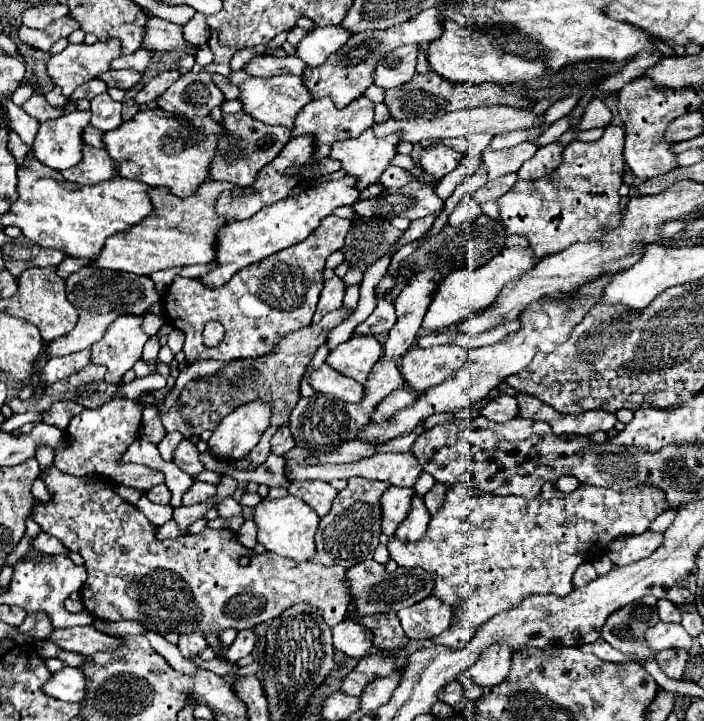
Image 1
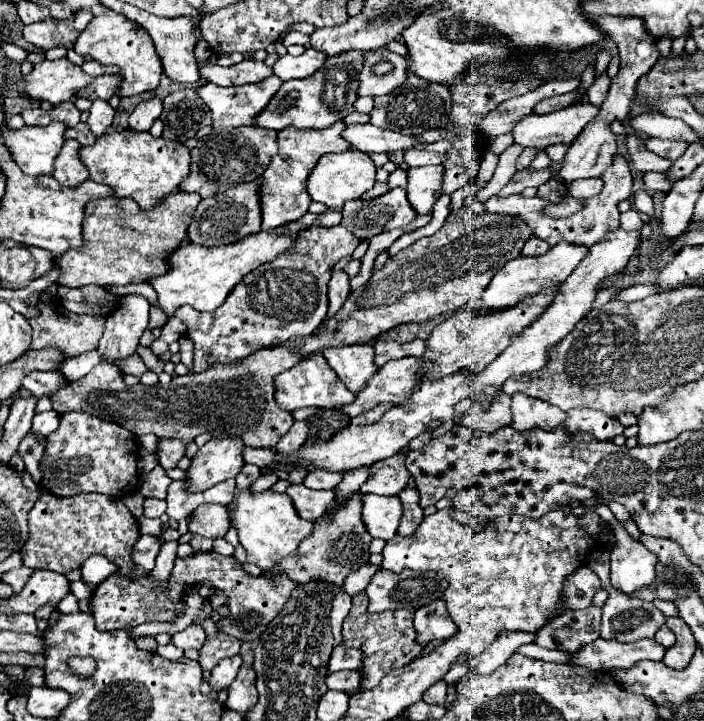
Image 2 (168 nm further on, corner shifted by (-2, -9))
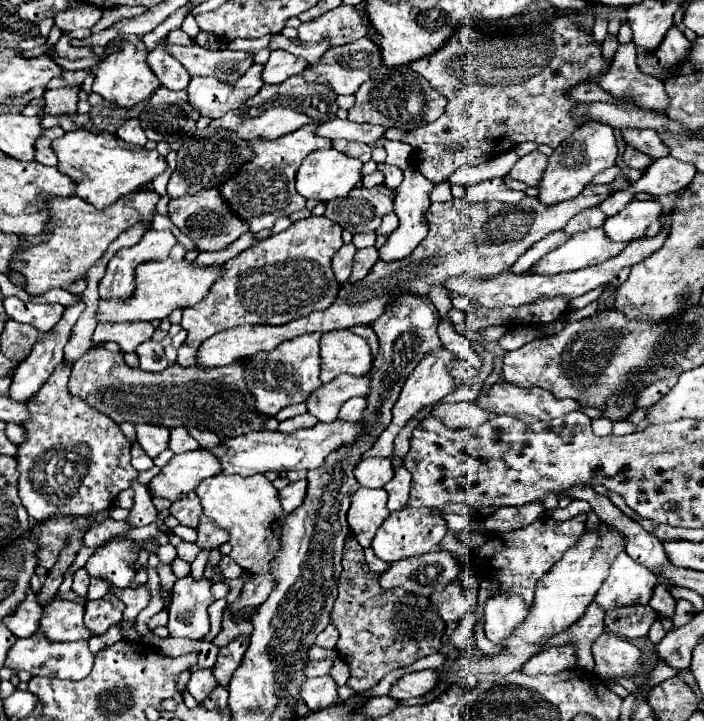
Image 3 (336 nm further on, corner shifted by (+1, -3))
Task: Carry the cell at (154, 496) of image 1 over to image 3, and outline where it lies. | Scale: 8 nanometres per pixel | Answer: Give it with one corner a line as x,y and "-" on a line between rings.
136,479
130,483
132,491
134,491
134,507
130,509
128,517
126,517
126,523
130,527
142,527
142,525
150,525
150,523
156,523
158,521
158,513
152,505
152,499
150,499
150,493
146,491
146,485
138,483

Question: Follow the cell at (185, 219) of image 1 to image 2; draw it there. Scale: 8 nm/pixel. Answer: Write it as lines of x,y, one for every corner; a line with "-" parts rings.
173,193
157,209
143,211
133,199
97,199
85,209
85,249
69,251
55,257
61,267
59,285
129,285
143,283
153,277
165,275
171,269
169,257
187,241
187,227
193,221
201,197
197,193

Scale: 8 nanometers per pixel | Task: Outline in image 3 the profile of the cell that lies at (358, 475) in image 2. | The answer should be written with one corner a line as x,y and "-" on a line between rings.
442,347
442,351
438,351
438,355
426,355
418,367
412,371
412,375
406,379
404,387
402,387
402,393
392,409
392,423
390,427
378,437
376,445
364,453
364,457
390,457
392,455
392,449
394,449
394,439
398,435
398,431
408,423
408,419
412,419
424,405
428,403
436,403
440,401
442,397
446,397
448,393
454,391
454,379
450,379
450,375
446,375
446,367
450,367
450,363
456,359
454,353
450,353
446,347

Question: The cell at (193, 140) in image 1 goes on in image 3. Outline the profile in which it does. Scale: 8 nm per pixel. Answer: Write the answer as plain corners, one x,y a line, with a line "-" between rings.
78,129
64,133
60,139
54,139
52,149
58,157
58,171
68,175
76,183
74,195
88,201
96,209
104,209
120,197
134,193
142,183
152,181
156,175
166,171
166,159
158,151
126,145
122,143
122,139
110,133
92,133

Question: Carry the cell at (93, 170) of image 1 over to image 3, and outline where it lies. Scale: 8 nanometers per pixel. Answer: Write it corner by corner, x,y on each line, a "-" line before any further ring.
52,127
52,129
44,129
42,135
36,139
34,143
34,159
42,165
56,165
56,159
54,159
54,151
50,149
50,143
64,135
62,127

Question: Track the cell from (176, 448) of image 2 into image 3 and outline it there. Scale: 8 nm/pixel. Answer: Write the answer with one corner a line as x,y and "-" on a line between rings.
136,425
136,441
150,455
156,457
168,447
170,431
160,425

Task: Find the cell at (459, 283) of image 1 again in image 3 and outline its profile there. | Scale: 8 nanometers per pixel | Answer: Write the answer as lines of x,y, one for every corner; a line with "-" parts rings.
590,229
584,233
574,233
564,245
542,257
530,273
538,275
558,275
564,271
578,271
582,267
604,263
620,255
628,243
616,243
606,239
604,229

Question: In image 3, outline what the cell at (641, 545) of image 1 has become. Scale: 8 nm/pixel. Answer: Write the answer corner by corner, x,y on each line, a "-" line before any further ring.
622,553
614,561
608,579
602,583
594,601
604,611
636,603
646,605
652,597
656,583
658,577
650,569
642,567
626,553

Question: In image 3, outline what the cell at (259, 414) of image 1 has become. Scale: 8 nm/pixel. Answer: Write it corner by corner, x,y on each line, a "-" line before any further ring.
194,449
182,455
174,455
166,467
148,483
152,497
164,497
168,501
178,501
186,493
212,475
220,473
218,459
206,449

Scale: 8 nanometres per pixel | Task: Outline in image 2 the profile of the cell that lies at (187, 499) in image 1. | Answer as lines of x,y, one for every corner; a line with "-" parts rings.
199,505
189,519
189,531
203,537
223,537
229,531
229,527
231,519
225,505

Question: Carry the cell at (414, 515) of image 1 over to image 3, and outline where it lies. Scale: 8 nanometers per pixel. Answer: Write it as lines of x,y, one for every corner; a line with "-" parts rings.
404,465
394,469
394,479
384,485
384,489
388,491
390,511
400,511
406,507
406,495
410,493
410,481
412,481
412,475
406,471

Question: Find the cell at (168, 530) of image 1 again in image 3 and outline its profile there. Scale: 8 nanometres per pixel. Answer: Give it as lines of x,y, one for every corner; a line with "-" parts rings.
112,539
88,559
86,571
92,577
114,583
116,587
128,587
134,579
134,563
138,561
138,547
132,539

